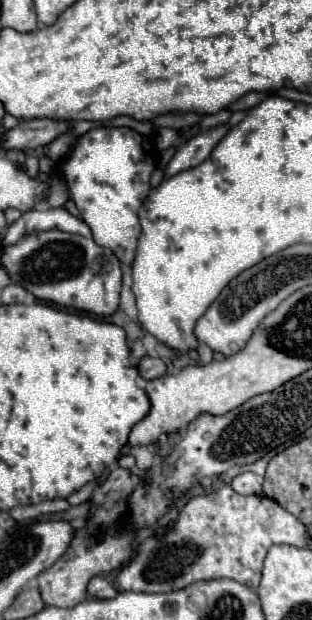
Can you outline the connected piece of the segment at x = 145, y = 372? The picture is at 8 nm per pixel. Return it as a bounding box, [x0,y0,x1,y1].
[137,356,165,380]

